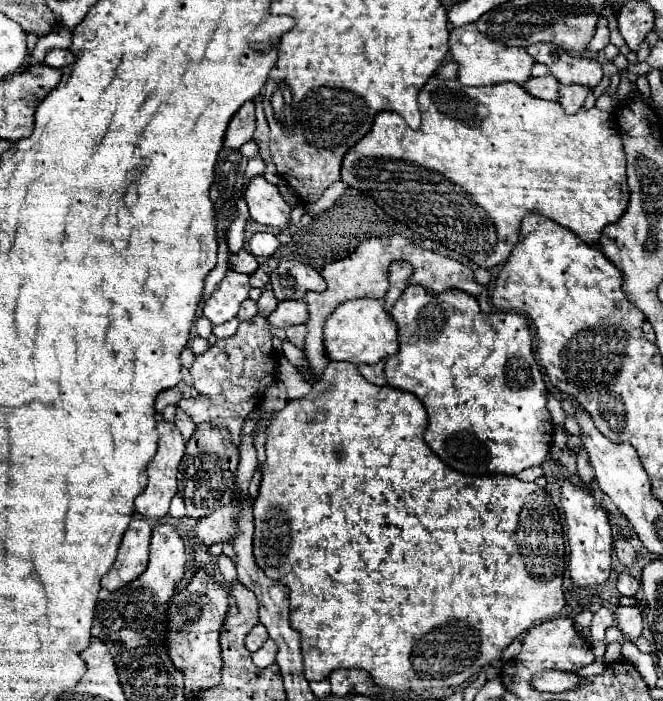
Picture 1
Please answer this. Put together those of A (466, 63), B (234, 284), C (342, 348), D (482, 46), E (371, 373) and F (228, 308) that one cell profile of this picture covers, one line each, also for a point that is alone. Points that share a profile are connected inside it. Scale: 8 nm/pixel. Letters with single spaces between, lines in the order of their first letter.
A D
B F
C
E

